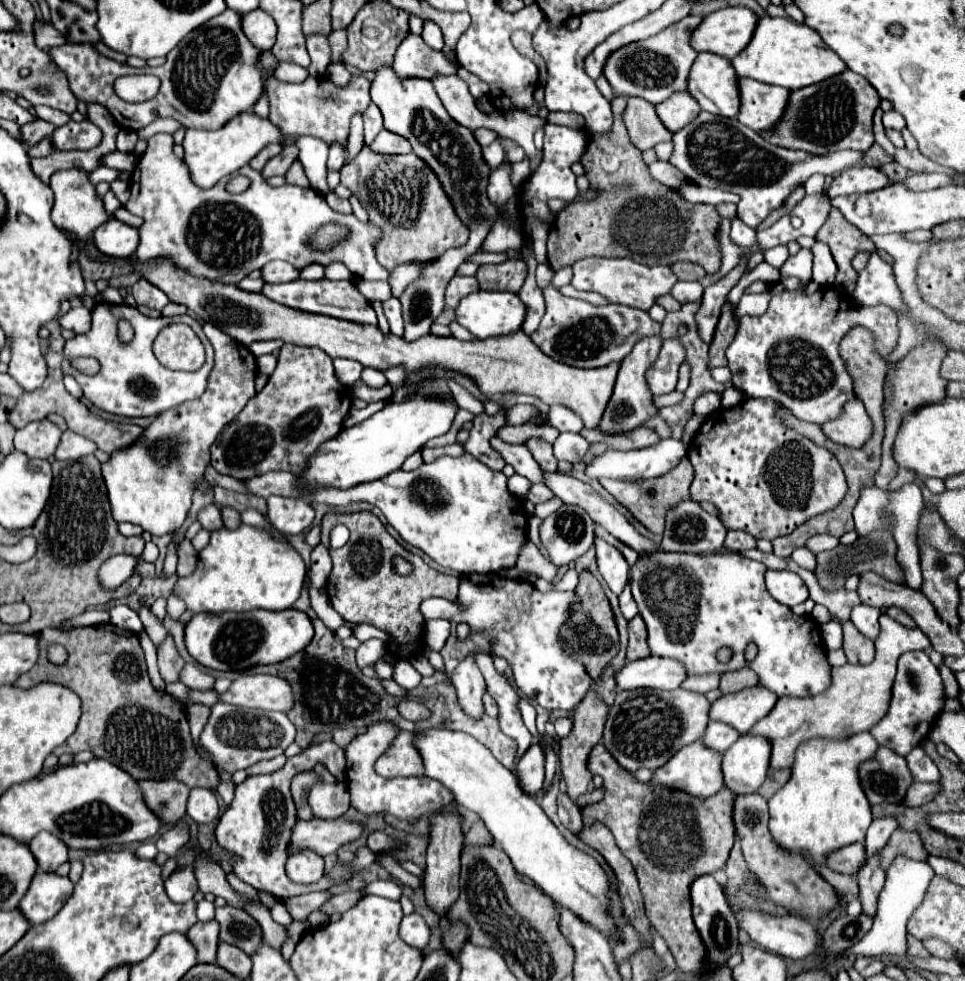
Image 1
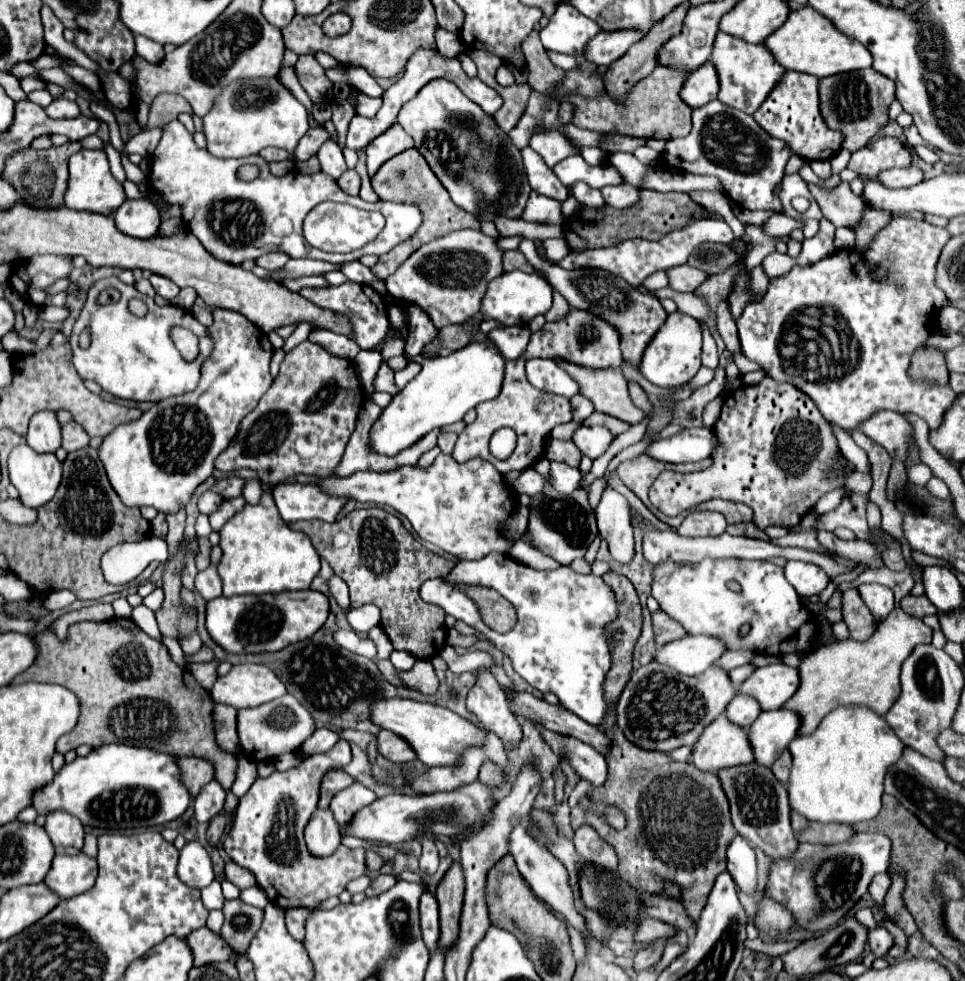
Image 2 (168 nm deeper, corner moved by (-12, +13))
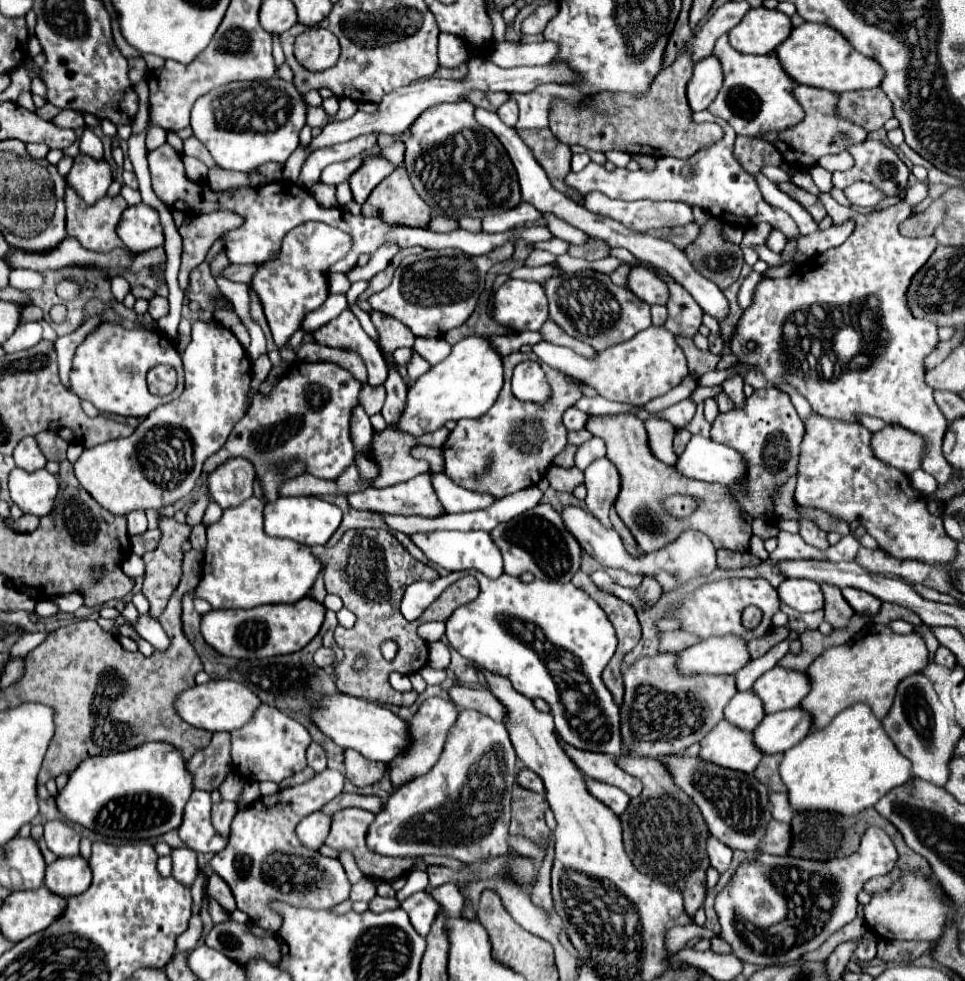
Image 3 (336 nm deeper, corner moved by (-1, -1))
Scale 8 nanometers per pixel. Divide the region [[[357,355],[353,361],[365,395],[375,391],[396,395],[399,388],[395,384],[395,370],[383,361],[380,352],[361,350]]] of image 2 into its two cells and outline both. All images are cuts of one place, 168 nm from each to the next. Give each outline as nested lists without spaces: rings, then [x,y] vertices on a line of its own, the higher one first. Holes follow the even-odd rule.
[[[361,350],[357,355],[353,360],[354,365],[363,391],[368,396],[372,392],[375,392],[373,380],[376,377],[376,372],[383,358],[380,352],[376,352],[375,350]]]
[[[382,361],[380,367],[378,367],[373,386],[375,391],[390,395],[396,395],[397,391],[399,391],[395,384],[395,370],[387,364],[387,361]]]

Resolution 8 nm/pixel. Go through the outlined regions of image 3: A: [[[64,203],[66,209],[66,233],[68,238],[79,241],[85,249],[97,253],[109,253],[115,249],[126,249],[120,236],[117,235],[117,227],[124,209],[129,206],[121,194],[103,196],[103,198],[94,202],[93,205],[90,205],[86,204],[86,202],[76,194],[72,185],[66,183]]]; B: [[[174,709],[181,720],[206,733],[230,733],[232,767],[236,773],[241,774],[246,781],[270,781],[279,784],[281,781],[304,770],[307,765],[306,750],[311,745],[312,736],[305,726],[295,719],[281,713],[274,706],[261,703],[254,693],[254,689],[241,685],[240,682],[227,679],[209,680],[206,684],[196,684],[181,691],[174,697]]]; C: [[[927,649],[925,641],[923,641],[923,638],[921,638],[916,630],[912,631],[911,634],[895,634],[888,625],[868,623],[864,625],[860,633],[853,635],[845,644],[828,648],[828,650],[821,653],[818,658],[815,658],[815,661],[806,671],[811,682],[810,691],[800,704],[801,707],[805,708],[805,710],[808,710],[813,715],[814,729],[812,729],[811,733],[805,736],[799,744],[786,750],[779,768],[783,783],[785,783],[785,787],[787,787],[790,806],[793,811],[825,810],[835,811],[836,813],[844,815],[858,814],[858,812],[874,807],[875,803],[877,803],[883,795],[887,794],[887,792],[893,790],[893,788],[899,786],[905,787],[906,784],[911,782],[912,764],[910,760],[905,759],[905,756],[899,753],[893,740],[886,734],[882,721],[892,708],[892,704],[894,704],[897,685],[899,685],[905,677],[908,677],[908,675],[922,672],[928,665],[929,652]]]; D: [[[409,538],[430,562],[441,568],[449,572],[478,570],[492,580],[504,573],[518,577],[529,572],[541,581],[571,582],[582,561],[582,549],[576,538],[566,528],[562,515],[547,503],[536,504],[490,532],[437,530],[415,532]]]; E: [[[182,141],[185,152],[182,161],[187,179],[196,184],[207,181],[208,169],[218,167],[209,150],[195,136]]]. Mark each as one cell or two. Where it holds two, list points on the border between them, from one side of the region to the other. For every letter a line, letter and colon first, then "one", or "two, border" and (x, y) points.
A: one
B: two, border (261, 703), (246, 722), (229, 732)
C: two, border (882, 720), (863, 701), (859, 701), (843, 709), (827, 725), (820, 729), (813, 729)
D: two, border (490, 532), (489, 536), (501, 554), (504, 572)
E: two, border (185, 155), (196, 157), (207, 169)

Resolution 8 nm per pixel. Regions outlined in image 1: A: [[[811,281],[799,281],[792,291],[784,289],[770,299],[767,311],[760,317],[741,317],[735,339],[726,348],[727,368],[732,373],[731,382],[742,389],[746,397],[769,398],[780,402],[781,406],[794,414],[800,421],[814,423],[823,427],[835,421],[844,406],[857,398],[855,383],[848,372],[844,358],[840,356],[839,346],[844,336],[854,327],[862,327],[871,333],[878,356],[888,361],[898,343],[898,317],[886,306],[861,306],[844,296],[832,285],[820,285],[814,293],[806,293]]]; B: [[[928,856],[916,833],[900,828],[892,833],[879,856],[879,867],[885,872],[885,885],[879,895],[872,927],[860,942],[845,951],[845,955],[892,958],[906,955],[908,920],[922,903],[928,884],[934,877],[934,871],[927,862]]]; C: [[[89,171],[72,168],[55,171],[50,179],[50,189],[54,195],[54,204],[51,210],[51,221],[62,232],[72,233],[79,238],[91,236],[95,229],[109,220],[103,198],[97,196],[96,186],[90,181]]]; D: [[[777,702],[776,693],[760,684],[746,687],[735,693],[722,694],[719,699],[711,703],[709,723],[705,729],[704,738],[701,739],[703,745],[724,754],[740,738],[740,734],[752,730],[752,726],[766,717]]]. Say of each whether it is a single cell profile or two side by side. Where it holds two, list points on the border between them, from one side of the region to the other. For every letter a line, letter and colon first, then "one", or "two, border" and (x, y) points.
A: one
B: two, border (926, 861), (898, 855), (886, 872)
C: one
D: two, border (709, 720), (719, 720), (727, 723), (739, 734)

